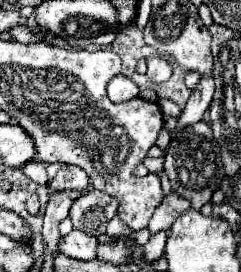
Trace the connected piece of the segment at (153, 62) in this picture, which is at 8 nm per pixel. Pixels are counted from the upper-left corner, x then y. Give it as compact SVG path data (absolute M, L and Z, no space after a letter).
M151 56L147 58L147 76L153 80L153 82L165 82L173 72L173 66L169 64L169 60L161 58L161 56Z

